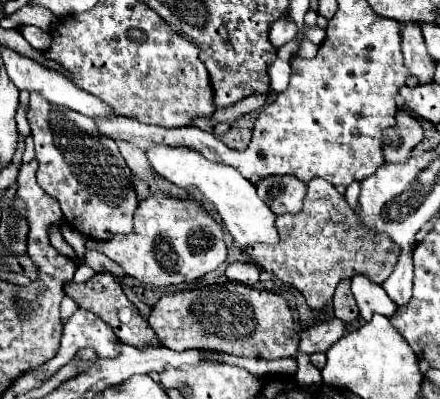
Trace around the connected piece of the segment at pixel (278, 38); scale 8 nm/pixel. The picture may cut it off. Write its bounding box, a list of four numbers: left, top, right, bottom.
[270,16,298,48]

